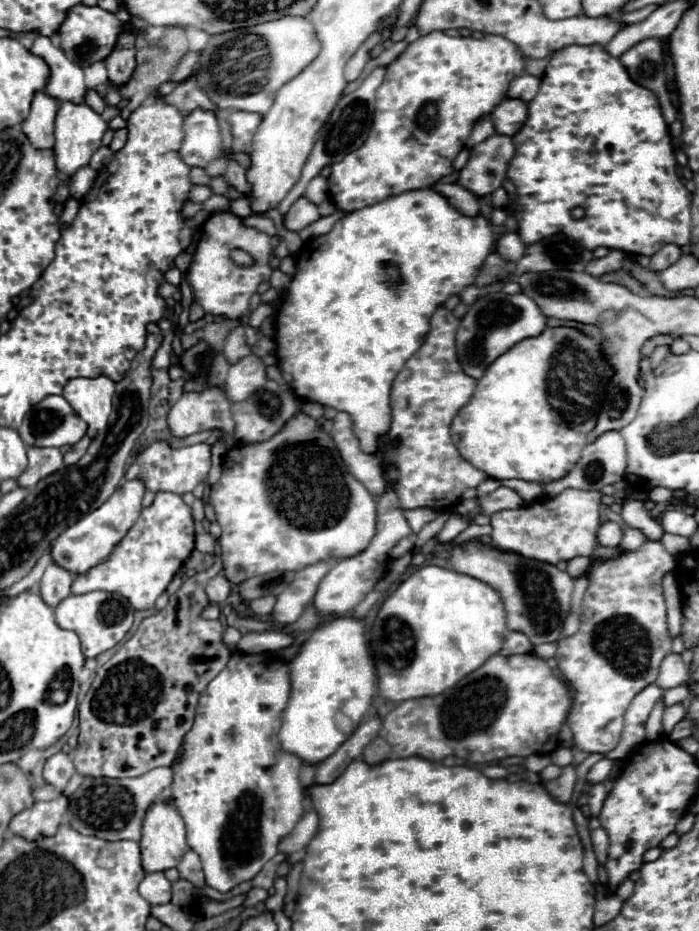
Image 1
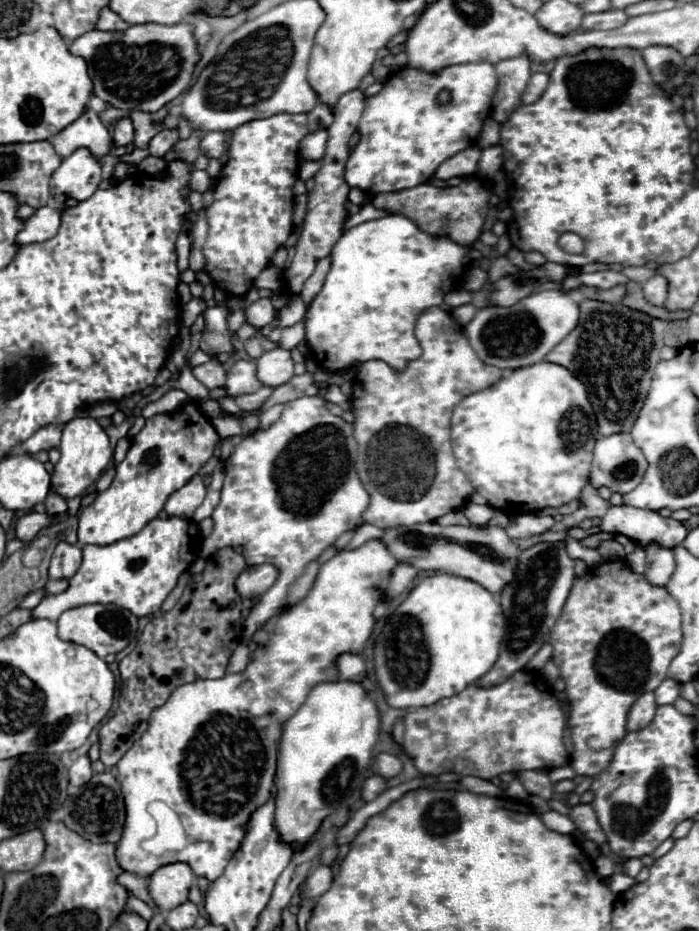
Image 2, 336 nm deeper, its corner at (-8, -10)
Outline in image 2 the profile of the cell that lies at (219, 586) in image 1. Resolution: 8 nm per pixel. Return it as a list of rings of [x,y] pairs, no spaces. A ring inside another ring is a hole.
[[[256,565],[256,567],[248,567],[246,571],[242,571],[236,579],[236,591],[240,597],[260,597],[264,591],[268,591],[272,587],[272,583],[276,581],[276,567],[272,565]]]

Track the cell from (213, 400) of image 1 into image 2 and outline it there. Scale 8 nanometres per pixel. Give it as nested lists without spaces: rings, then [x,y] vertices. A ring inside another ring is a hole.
[[[252,359],[236,361],[226,375],[226,385],[222,387],[228,397],[256,393],[260,389],[260,381],[256,381],[256,363]]]

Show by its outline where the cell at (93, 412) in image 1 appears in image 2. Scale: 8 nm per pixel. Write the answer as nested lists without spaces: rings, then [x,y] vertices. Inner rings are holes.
[[[74,417],[62,429],[62,445],[60,445],[60,461],[54,465],[52,489],[54,493],[70,499],[84,495],[102,475],[112,459],[112,447],[106,431],[92,417]]]

